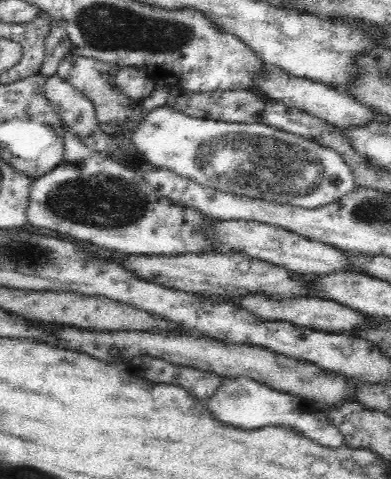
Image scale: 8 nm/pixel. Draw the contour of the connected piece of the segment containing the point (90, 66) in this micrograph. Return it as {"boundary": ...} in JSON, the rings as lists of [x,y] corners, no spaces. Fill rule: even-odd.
{"boundary":[[[70,52],[59,63],[57,74],[65,81],[71,84],[77,91],[82,92],[93,104],[96,110],[96,119],[102,126],[123,122],[123,120],[134,120],[131,130],[145,115],[139,109],[140,101],[134,101],[119,90],[117,85],[109,83],[109,72],[113,70],[110,63],[104,63],[87,57],[73,56]]]}

